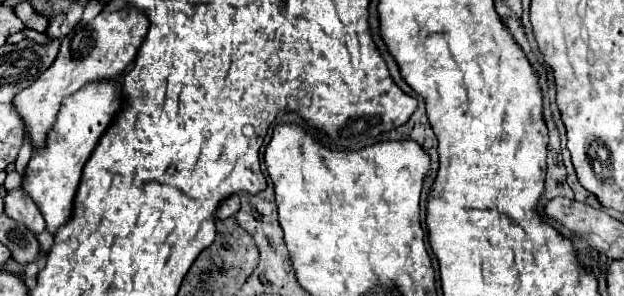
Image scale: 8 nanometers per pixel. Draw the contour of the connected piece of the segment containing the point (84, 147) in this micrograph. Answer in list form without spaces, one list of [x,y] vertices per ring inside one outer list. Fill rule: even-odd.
[[[109,80],[107,84],[87,84],[87,88],[75,92],[75,96],[63,100],[57,124],[49,134],[47,148],[37,150],[31,156],[23,176],[23,190],[39,206],[47,222],[47,232],[55,234],[63,224],[67,224],[67,220],[71,220],[83,166],[89,160],[93,148],[97,146],[101,134],[107,130],[113,116],[119,112],[119,108],[121,88],[117,80]]]

